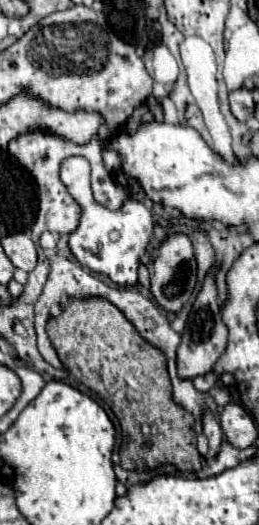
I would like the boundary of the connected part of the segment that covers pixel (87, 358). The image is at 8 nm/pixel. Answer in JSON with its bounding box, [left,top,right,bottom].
[47,299,201,471]

